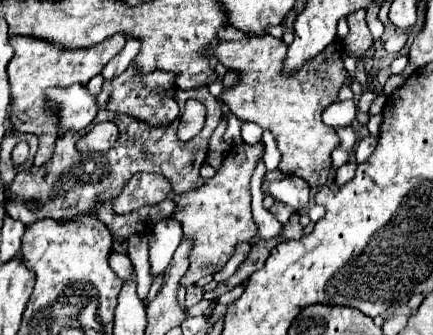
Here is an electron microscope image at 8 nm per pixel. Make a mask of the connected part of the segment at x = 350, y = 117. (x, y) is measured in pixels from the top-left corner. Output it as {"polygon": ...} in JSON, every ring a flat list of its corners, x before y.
{"polygon":[[337,100,323,112,323,122,331,128,345,128,353,124,355,112,357,112,357,106,353,100,343,100,343,102]]}

